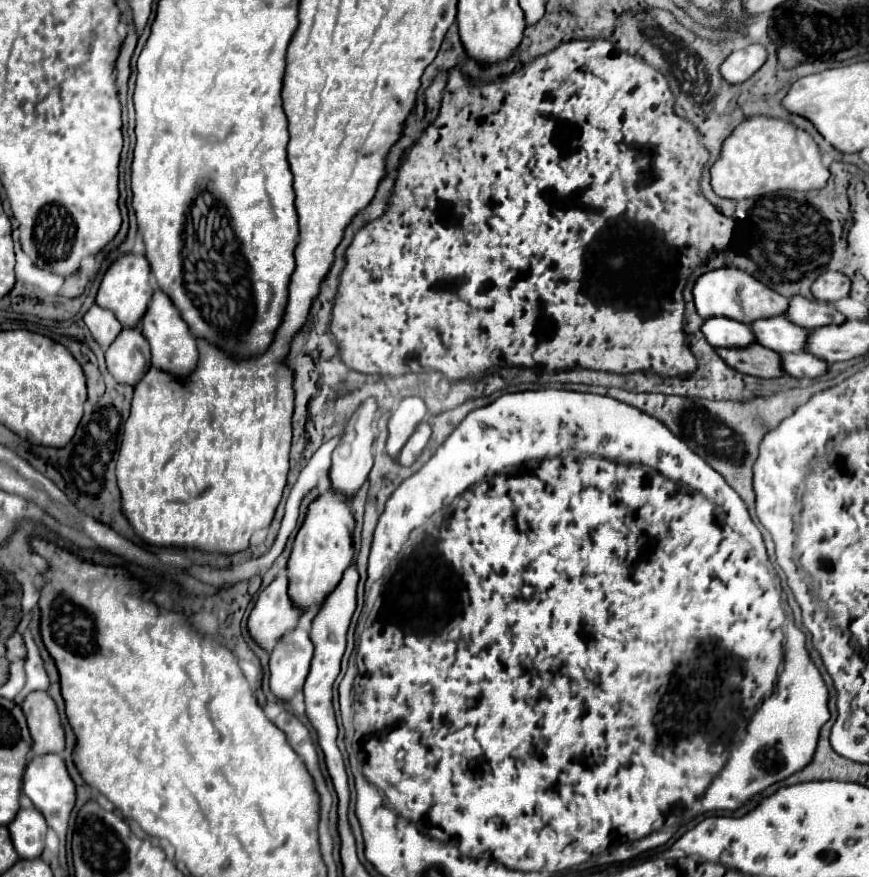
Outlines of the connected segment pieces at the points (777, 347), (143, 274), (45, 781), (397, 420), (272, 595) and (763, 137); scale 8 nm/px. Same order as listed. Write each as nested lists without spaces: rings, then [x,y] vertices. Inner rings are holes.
[[[775,316],[767,320],[757,320],[751,324],[755,338],[765,348],[775,352],[805,352],[809,330],[793,324],[785,316]]]
[[[135,252],[119,254],[109,264],[107,272],[101,278],[99,292],[97,292],[97,304],[103,308],[111,308],[125,328],[137,328],[139,320],[143,318],[143,314],[149,306],[149,300],[153,296],[153,288],[149,284],[149,274],[151,274],[151,268],[143,254],[135,254]]]
[[[47,754],[47,756],[35,756],[27,762],[25,774],[23,774],[23,792],[31,798],[33,806],[43,812],[49,828],[55,830],[59,836],[63,848],[65,848],[65,832],[67,832],[67,820],[75,806],[75,784],[67,774],[65,762],[59,754]]]
[[[409,396],[405,398],[399,408],[395,410],[395,414],[391,414],[389,418],[389,438],[387,438],[387,454],[397,460],[401,448],[405,446],[405,442],[411,438],[411,434],[415,432],[417,424],[425,418],[427,414],[427,406],[419,396]]]
[[[285,570],[259,594],[249,620],[247,630],[251,640],[267,654],[273,652],[275,644],[291,632],[301,618],[301,612],[291,604],[287,594]]]
[[[753,116],[739,124],[725,140],[717,162],[711,166],[713,192],[729,200],[747,200],[757,196],[778,194],[787,197],[791,192],[809,192],[825,188],[829,170],[821,160],[821,150],[813,138],[777,118]]]

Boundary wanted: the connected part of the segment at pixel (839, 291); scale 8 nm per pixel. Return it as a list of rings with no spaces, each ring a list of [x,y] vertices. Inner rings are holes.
[[[825,272],[811,286],[815,300],[819,298],[819,302],[827,302],[827,304],[845,298],[849,290],[851,290],[851,280],[841,272]]]

